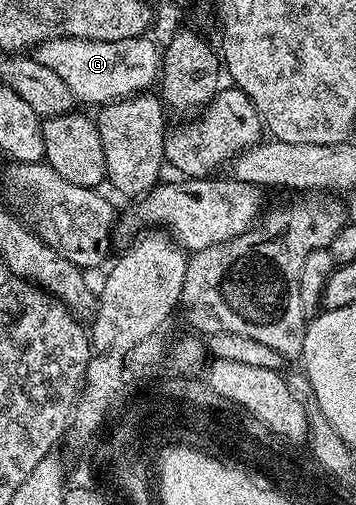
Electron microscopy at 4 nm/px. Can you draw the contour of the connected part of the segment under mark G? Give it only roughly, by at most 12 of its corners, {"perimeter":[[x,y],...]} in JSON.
{"perimeter":[[148,35],[64,36],[31,55],[74,101],[104,106],[158,83]]}

